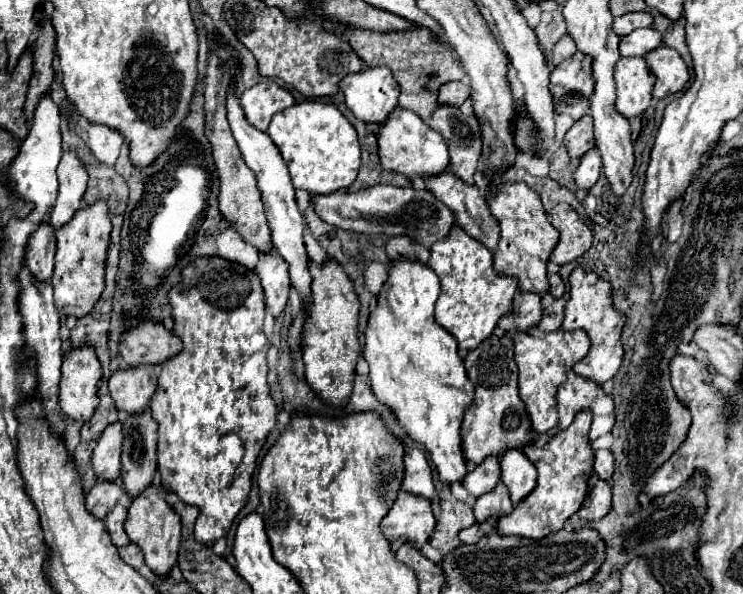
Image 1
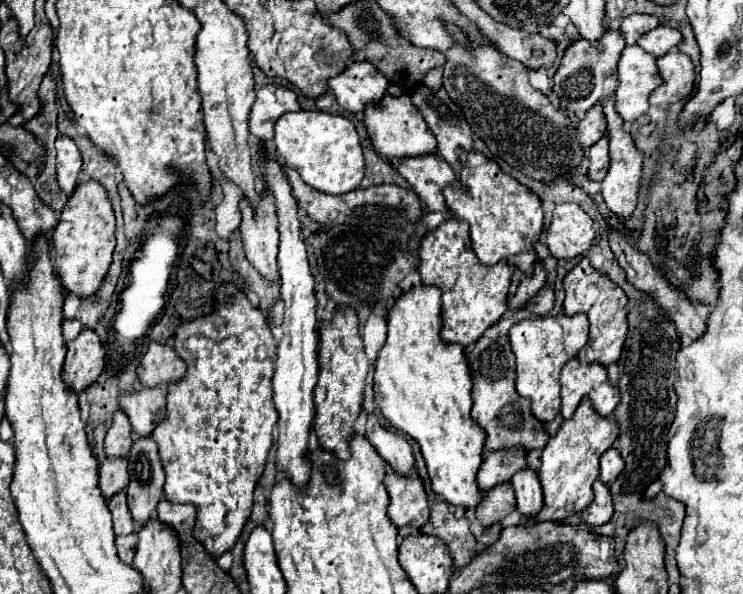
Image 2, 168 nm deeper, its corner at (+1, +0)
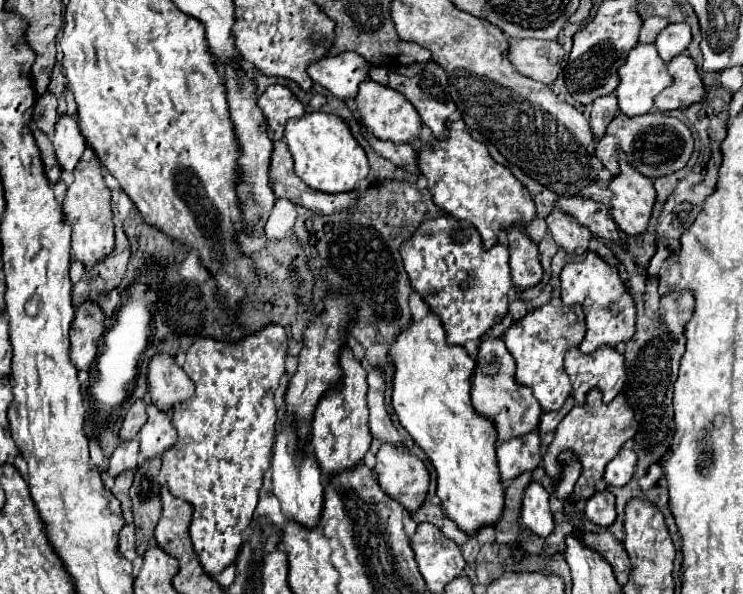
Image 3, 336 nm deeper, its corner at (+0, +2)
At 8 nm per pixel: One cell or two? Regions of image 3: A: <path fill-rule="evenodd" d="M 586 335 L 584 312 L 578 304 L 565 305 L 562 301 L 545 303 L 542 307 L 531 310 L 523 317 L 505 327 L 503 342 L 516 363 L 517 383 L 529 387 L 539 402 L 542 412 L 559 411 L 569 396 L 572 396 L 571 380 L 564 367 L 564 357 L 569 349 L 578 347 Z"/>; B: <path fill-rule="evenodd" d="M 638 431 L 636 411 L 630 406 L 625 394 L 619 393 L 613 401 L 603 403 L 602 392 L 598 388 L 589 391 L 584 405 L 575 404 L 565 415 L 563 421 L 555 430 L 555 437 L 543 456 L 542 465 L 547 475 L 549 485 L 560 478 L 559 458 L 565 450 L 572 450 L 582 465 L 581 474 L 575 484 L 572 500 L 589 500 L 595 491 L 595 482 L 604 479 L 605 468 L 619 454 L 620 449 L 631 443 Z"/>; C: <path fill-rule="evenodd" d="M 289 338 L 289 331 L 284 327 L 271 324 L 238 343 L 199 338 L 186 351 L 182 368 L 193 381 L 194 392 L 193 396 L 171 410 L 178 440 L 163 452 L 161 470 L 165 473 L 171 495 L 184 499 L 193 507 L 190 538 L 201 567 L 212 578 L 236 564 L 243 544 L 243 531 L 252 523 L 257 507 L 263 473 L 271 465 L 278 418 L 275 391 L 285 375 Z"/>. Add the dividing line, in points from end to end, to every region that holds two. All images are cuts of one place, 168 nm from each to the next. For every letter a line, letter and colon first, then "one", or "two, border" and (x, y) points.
A: one
B: one
C: one

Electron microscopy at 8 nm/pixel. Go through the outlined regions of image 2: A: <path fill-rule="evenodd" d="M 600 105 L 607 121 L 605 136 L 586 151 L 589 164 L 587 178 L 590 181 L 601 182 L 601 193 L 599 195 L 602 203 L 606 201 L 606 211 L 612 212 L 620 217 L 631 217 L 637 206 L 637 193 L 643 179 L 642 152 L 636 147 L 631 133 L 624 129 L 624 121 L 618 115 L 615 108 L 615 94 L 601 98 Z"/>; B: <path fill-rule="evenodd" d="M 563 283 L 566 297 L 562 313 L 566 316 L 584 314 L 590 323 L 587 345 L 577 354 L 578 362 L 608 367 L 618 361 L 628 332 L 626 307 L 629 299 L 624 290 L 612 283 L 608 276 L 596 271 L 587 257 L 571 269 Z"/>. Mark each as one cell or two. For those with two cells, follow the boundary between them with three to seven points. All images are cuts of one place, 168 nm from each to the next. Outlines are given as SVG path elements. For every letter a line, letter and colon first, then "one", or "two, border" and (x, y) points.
A: two, border (605, 136), (608, 140), (608, 166), (606, 174), (601, 181)
B: one

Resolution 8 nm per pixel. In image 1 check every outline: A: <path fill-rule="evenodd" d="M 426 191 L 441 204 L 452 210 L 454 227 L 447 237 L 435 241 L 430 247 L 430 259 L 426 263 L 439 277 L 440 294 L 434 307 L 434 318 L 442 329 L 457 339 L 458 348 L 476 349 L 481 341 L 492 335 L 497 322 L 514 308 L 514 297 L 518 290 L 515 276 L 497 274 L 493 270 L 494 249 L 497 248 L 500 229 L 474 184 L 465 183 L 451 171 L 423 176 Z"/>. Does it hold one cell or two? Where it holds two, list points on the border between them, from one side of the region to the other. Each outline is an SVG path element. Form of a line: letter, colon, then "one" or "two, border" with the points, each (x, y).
A: two, border (455, 225), (460, 226), (469, 235), (492, 251)

